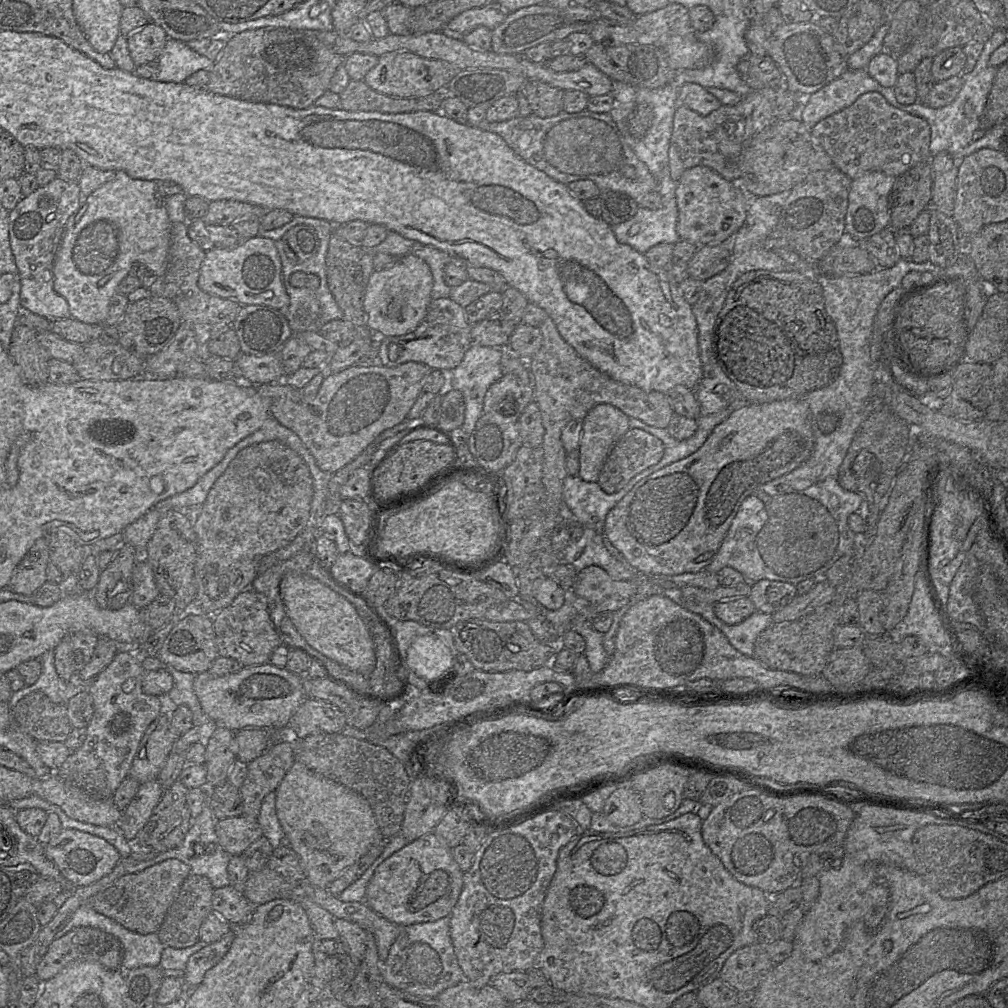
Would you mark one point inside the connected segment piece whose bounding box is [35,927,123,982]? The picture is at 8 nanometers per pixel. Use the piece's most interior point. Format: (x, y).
(91, 944)

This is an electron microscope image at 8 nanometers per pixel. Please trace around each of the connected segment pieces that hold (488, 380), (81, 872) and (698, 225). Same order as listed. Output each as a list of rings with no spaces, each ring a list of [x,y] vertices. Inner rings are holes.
[[[472,343],[461,363],[452,370],[453,378],[451,380],[451,386],[448,387],[460,391],[464,396],[465,417],[461,428],[469,435],[472,433],[478,419],[483,414],[484,397],[487,390],[503,376],[501,359],[504,350],[506,350],[506,348],[481,346]]]
[[[62,829],[44,845],[46,857],[52,861],[73,888],[85,887],[108,875],[121,860],[119,852],[106,840],[75,829]]]
[[[706,166],[685,170],[675,191],[678,219],[676,230],[680,240],[698,246],[718,245],[735,234],[745,221],[751,197],[737,183],[724,179]]]

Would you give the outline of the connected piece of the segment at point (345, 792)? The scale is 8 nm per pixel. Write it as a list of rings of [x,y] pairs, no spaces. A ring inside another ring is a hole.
[[[295,761],[275,790],[276,813],[289,846],[299,856],[306,881],[327,888],[345,869],[380,842],[380,830],[367,800],[359,793]]]

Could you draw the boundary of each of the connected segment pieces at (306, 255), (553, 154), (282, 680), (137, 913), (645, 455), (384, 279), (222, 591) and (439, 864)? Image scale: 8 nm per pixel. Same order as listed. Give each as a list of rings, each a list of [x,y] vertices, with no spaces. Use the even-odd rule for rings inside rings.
[[[299,224],[288,229],[281,240],[286,241],[285,253],[292,261],[305,261],[312,257],[318,250],[319,241],[312,226]]]
[[[586,109],[577,113],[561,111],[548,118],[531,114],[526,117],[517,116],[503,122],[484,120],[477,127],[501,136],[523,160],[562,184],[568,185],[574,181],[588,179],[592,180],[601,191],[621,192],[635,201],[646,193],[658,191],[656,179],[647,165],[638,159],[626,143],[609,113],[595,113]]]
[[[270,662],[243,667],[236,673],[224,676],[214,676],[208,671],[196,674],[193,688],[209,722],[213,725],[223,726],[233,732],[246,727],[279,731],[287,730],[291,716],[306,698],[303,678],[287,670],[285,667],[279,668]]]
[[[167,859],[141,872],[120,877],[107,889],[90,898],[87,903],[96,912],[132,932],[142,935],[157,933],[181,885],[190,874],[192,872],[189,865],[178,859]]]
[[[630,428],[611,449],[597,482],[606,493],[616,493],[631,478],[657,464],[663,455],[660,439],[642,429]]]
[[[406,255],[382,270],[374,270],[365,288],[363,307],[368,325],[380,337],[402,336],[415,330],[431,302],[433,277],[429,266],[419,257]]]
[[[272,440],[245,447],[229,463],[210,489],[194,524],[197,535],[195,582],[199,607],[214,616],[242,592],[252,589],[260,560],[294,540],[311,525],[313,479],[307,464],[294,450]]]
[[[433,832],[407,843],[377,867],[367,886],[365,903],[401,927],[450,916],[462,892],[464,876],[451,849]]]

